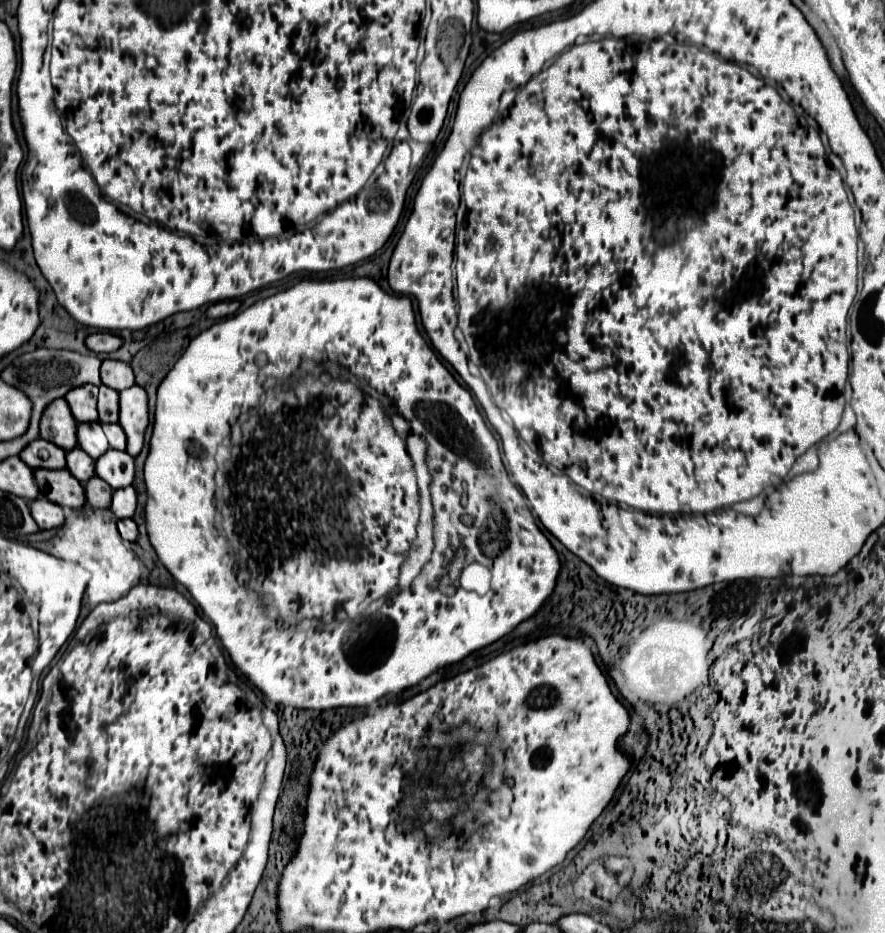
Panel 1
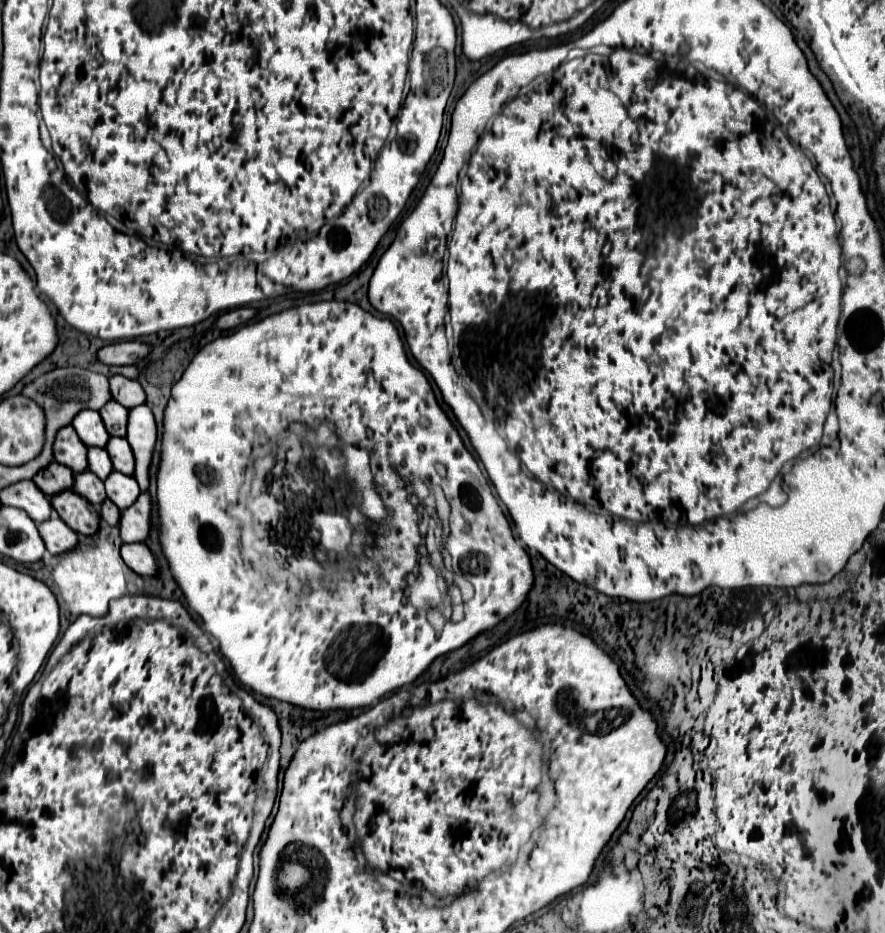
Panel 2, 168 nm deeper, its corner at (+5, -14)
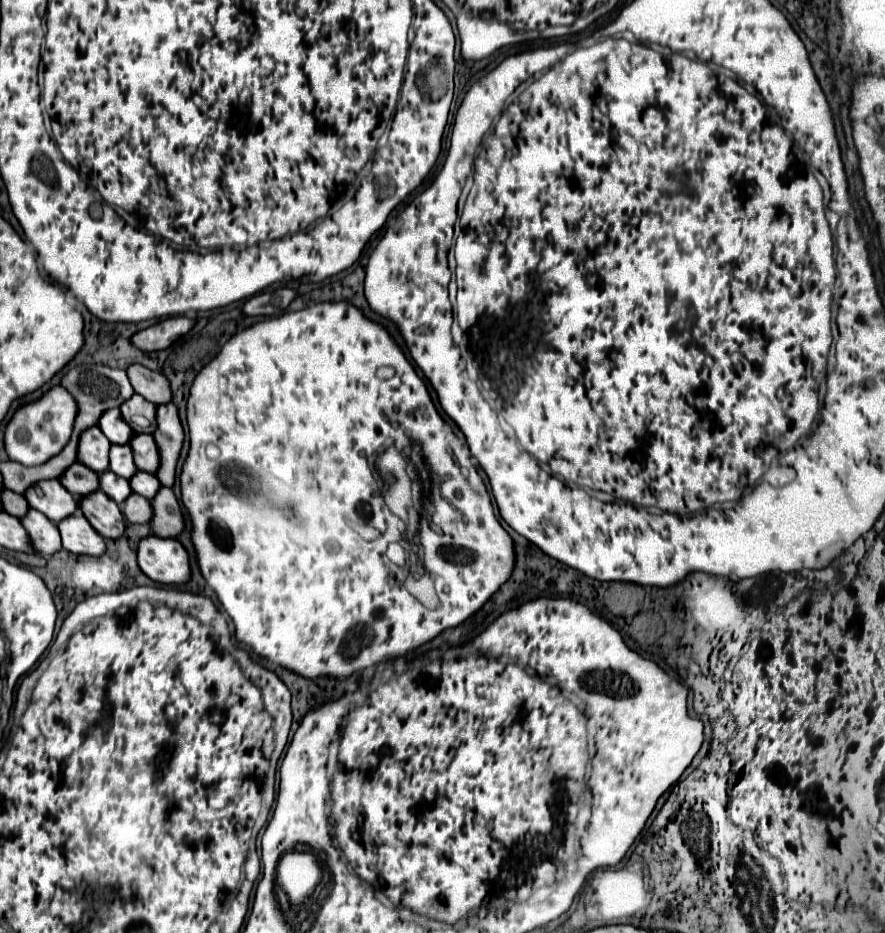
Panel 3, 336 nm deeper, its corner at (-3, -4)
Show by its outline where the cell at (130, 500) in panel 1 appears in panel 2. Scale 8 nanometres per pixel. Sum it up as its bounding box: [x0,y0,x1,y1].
[120,492,150,542]

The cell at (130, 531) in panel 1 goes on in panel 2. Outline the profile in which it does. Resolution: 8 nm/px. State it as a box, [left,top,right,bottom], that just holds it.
[120,542,156,576]

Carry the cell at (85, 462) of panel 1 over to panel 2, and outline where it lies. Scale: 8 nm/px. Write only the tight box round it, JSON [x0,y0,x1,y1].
[74,470,106,506]

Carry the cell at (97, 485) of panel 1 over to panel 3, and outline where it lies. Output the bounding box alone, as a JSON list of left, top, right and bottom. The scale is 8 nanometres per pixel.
[124,494,154,524]

